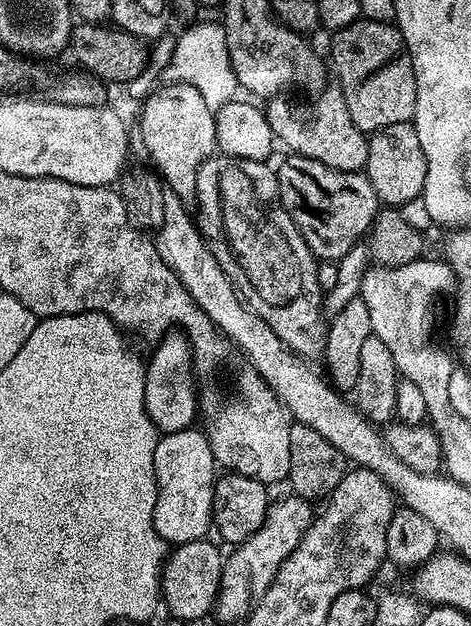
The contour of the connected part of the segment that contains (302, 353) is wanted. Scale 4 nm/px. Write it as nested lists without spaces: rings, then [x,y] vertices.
[[[223,155],[208,157],[202,167],[198,167],[194,205],[200,208],[198,228],[201,235],[245,306],[267,323],[270,331],[288,345],[290,352],[303,359],[323,358],[326,321],[322,316],[322,294],[318,287],[318,258],[312,254],[312,248],[302,239],[300,228],[280,202],[276,169],[264,161]]]

